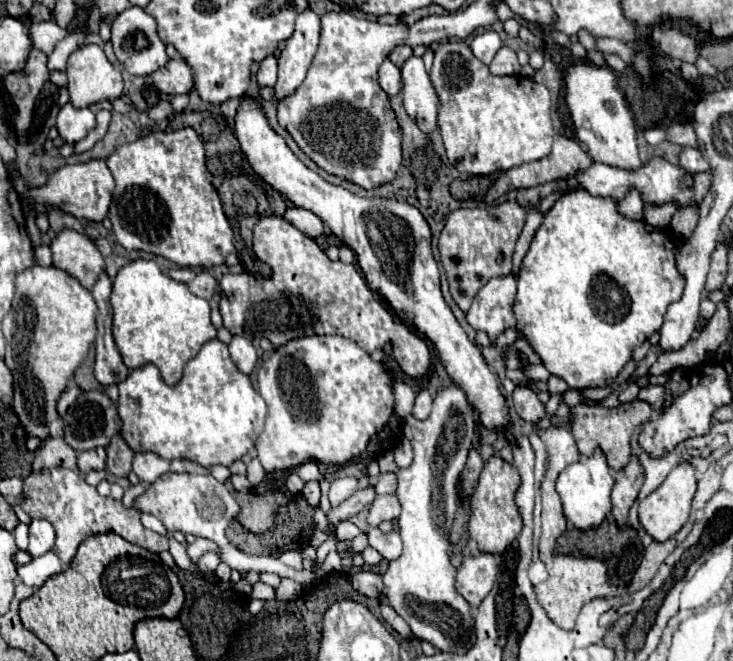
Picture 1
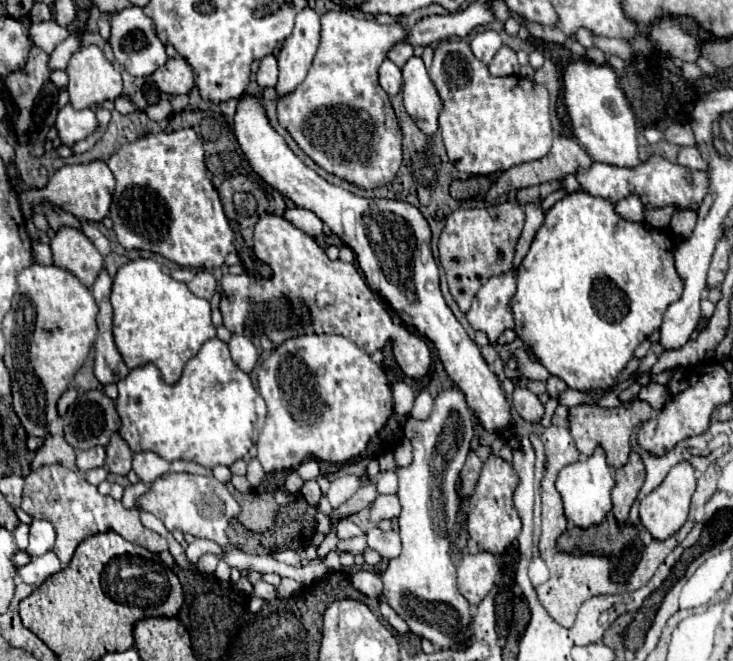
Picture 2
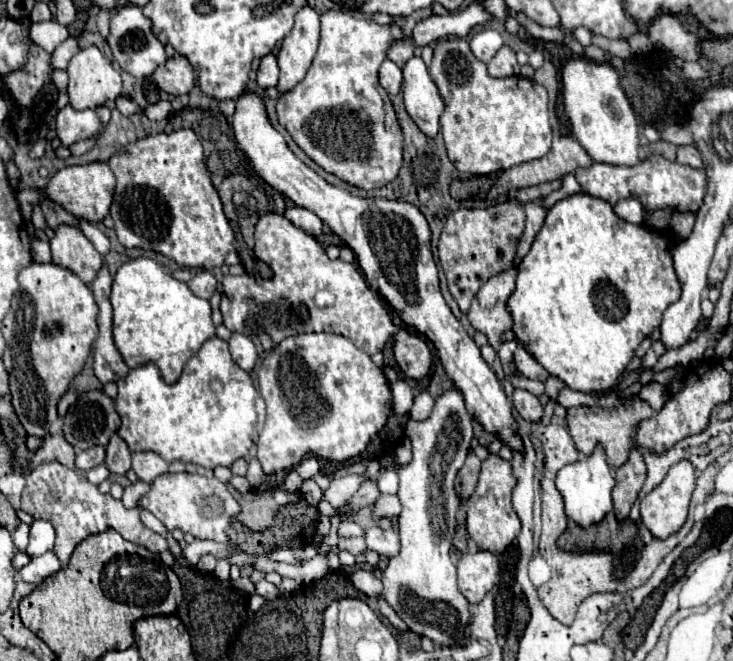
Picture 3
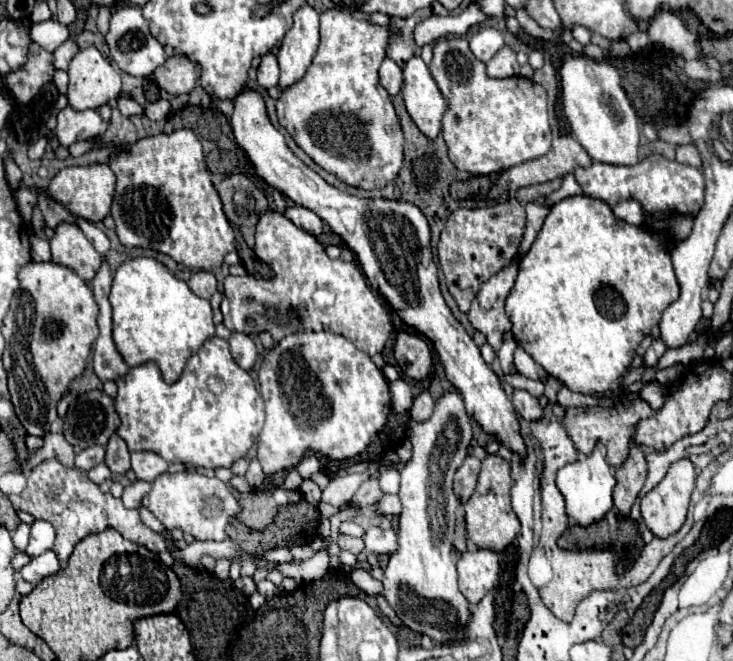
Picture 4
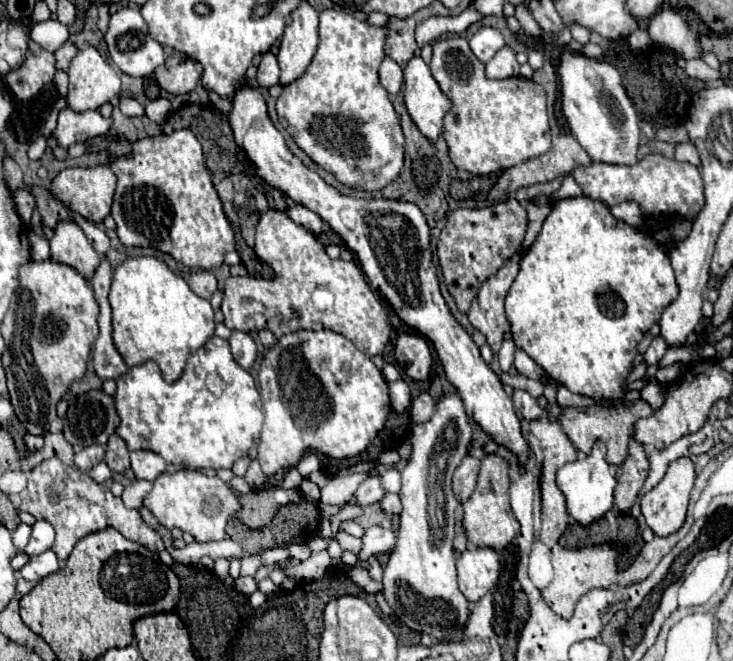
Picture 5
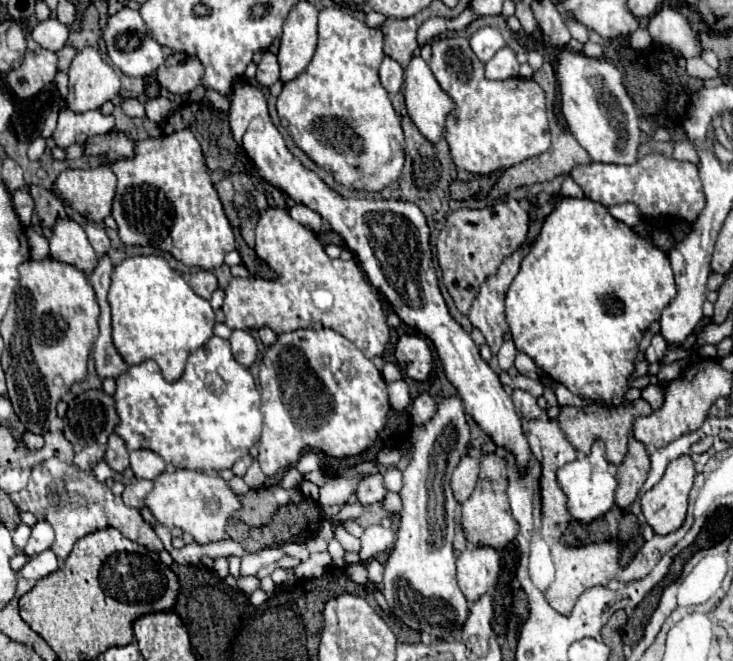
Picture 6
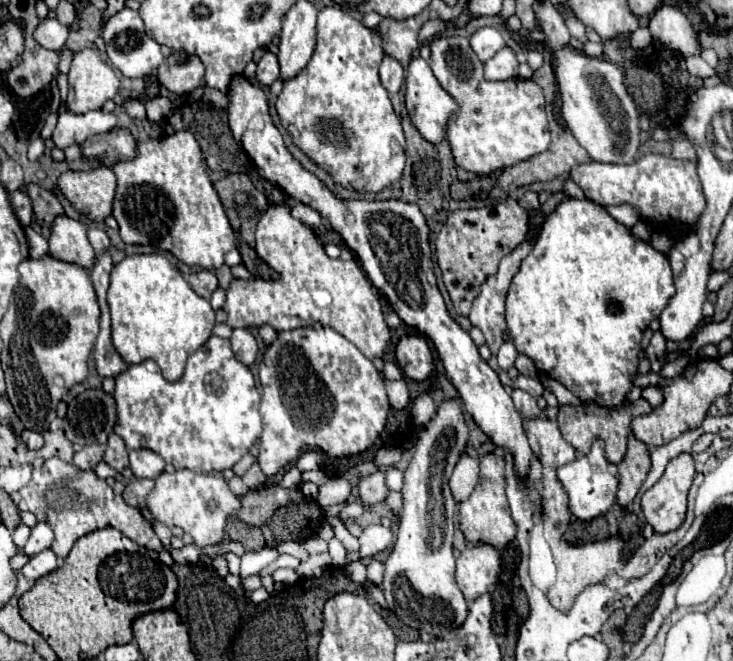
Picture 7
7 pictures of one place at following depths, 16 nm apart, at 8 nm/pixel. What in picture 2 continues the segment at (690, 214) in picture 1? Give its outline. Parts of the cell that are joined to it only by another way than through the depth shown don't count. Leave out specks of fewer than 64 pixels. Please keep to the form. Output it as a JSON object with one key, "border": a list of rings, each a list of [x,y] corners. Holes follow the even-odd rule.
{"border":[[[676,210],[670,220],[672,232],[682,240],[686,240],[692,234],[694,226],[696,226],[696,212],[694,210]]]}

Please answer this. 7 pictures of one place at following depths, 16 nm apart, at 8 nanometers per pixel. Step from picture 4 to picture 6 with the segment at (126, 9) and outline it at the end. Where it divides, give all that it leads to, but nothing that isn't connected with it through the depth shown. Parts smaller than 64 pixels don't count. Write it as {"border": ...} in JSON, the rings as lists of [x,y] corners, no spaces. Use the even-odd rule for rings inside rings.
{"border":[[[124,6],[120,12],[116,12],[114,16],[110,16],[102,38],[104,38],[104,42],[106,42],[108,58],[112,60],[112,64],[114,64],[116,68],[120,68],[120,72],[122,72],[124,76],[130,76],[130,78],[150,76],[150,74],[164,62],[162,46],[160,46],[156,40],[152,40],[152,36],[148,36],[146,24],[144,24],[140,12],[128,8],[128,6]]]}

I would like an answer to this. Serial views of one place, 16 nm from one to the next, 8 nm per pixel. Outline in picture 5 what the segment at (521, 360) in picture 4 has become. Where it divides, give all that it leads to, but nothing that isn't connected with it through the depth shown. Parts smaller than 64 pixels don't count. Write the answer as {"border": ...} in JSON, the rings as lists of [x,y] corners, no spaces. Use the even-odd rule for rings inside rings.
{"border":[[[517,349],[515,352],[514,366],[518,373],[531,379],[543,379],[546,373],[538,366],[523,350]]]}

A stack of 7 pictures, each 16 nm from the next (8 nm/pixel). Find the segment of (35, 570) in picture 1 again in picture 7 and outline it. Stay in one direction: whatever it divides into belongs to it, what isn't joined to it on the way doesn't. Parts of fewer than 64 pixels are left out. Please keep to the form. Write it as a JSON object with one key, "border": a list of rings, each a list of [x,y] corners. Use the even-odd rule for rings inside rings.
{"border":[[[48,548],[48,550],[42,550],[40,554],[32,556],[32,558],[30,558],[30,562],[22,568],[22,574],[24,574],[24,576],[28,576],[28,578],[38,580],[38,578],[42,578],[42,576],[50,574],[50,572],[52,572],[52,570],[56,570],[56,568],[58,568],[56,554]]]}

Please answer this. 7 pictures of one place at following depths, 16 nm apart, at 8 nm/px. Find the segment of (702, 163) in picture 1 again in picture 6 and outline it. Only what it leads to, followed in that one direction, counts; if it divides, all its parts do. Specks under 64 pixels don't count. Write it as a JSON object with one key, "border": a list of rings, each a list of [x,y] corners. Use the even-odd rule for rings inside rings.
{"border":[[[676,140],[674,142],[674,154],[676,160],[688,160],[692,164],[698,164],[698,152],[688,140]]]}

